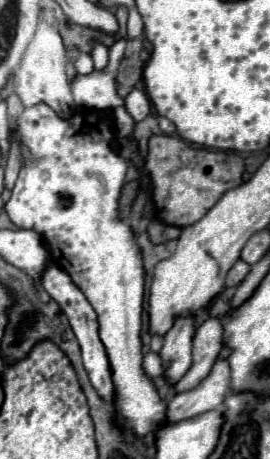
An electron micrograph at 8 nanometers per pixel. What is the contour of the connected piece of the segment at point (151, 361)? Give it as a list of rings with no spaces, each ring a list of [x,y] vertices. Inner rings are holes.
[[[148,352],[144,356],[144,370],[150,378],[158,378],[164,374],[164,366],[162,366],[162,358],[158,352]]]

